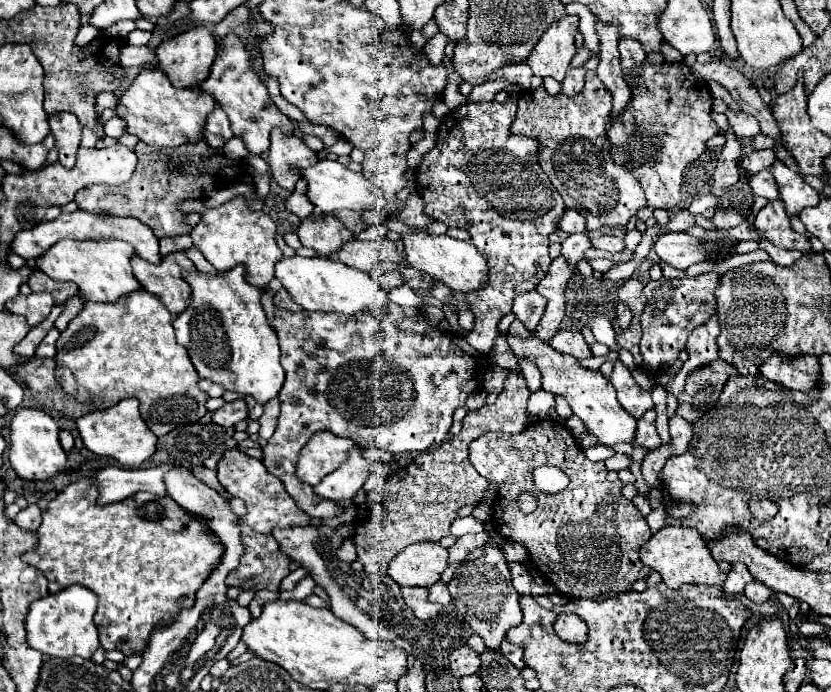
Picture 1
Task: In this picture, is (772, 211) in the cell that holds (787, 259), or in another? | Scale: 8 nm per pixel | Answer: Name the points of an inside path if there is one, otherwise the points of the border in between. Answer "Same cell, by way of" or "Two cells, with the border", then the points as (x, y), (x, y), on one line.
Two cells, with the border (758, 231), (761, 231), (767, 237), (767, 240), (770, 240), (775, 246), (778, 246), (779, 248), (801, 251), (805, 254)

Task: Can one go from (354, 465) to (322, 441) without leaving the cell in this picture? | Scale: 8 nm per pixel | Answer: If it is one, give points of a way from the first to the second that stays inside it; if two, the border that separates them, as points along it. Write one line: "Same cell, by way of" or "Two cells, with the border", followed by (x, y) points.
Two cells, with the border (314, 487), (327, 474), (334, 472), (339, 467), (339, 464), (347, 459), (349, 450), (356, 445)

